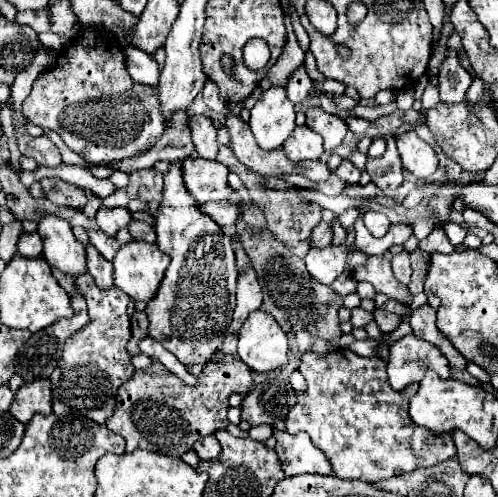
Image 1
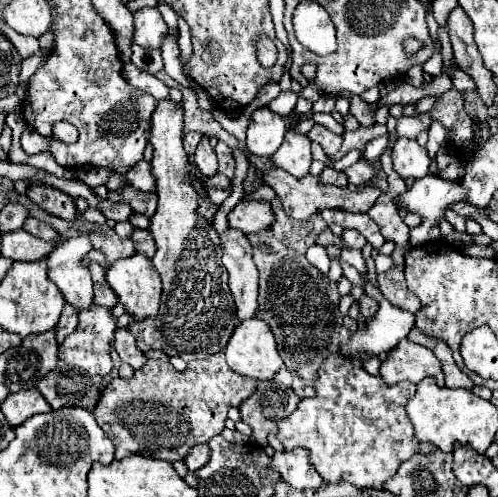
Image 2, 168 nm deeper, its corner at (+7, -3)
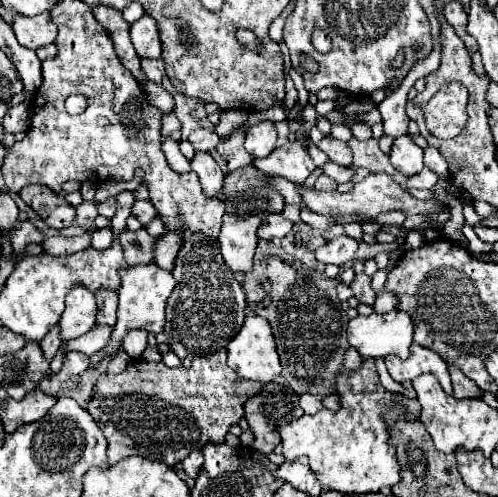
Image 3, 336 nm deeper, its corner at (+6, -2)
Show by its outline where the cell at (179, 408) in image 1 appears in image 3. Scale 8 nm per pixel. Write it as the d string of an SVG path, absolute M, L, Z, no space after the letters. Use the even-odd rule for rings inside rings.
M226 349L218 351L218 355L194 359L188 369L170 369L164 363L148 363L144 359L134 359L128 363L128 369L124 373L98 377L94 397L88 405L88 413L108 439L110 465L116 465L124 457L140 455L174 467L178 461L190 455L190 451L202 449L206 443L224 443L224 435L228 433L230 425L238 423L244 415L244 403L250 397L254 397L260 389L262 383L242 379L228 367Z

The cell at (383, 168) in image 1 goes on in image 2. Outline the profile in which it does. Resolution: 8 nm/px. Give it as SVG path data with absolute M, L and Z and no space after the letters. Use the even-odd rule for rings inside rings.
M359 160L357 164L345 168L343 172L345 172L347 180L349 180L351 184L355 184L355 186L359 186L359 184L371 184L373 178L375 178L375 174L377 174L377 170L371 168L365 160Z

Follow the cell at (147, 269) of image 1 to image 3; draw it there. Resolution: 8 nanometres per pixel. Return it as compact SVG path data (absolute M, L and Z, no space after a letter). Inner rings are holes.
M154 263L148 265L134 265L134 267L124 267L120 271L120 279L122 285L118 289L118 297L120 297L120 305L118 305L118 321L114 325L114 333L112 333L112 341L90 359L90 367L94 367L104 355L112 353L120 343L122 337L130 331L130 329L146 329L150 333L160 333L164 327L164 307L166 307L166 299L170 297L172 289L174 289L174 277L170 271L160 269Z

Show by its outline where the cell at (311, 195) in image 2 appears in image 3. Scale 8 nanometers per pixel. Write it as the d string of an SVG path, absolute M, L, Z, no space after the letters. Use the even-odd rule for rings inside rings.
M370 173L368 177L364 177L360 183L354 185L352 191L348 193L340 193L340 191L316 191L316 189L306 189L304 185L296 187L300 197L302 197L302 205L314 213L322 213L322 215L354 215L354 213L364 213L364 215L380 215L384 211L392 211L392 209L402 209L406 215L416 215L416 213L432 213L442 209L442 203L434 203L434 201L418 201L414 197L410 197L390 175L386 173Z

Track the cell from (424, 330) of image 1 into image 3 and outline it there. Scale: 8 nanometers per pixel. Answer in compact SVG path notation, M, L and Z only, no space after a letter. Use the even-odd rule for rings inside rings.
M448 363L448 371L452 377L452 385L454 385L454 395L458 399L466 399L466 397L480 397L480 389L474 381L470 381L454 363Z

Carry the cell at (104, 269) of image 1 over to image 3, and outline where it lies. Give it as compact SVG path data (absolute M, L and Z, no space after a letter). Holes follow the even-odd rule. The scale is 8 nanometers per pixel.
M98 289L98 315L96 325L114 325L116 323L116 311L118 311L118 295L112 289Z

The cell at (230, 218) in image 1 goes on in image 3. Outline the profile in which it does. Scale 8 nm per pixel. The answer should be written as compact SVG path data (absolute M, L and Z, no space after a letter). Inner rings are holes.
M280 213L266 215L266 221L258 227L258 237L260 239L268 239L268 241L282 239L282 237L286 237L286 233L290 233L292 225L294 223L288 221L288 219L284 219Z

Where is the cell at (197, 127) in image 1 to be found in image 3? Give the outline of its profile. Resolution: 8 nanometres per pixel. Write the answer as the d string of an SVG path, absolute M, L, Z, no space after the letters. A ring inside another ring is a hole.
M196 151L194 159L192 159L192 169L198 173L200 183L202 183L202 191L206 197L218 197L220 189L222 189L222 181L224 181L224 173L218 167L218 163L214 161L214 157L206 151Z

